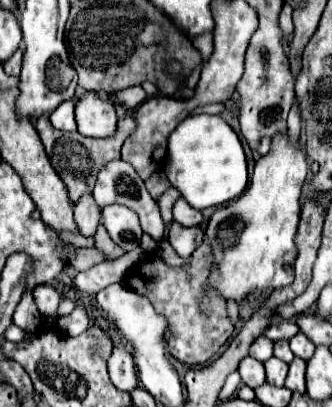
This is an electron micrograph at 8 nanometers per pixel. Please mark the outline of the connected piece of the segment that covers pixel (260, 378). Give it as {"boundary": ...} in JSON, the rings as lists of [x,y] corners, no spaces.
{"boundary":[[[246,357],[242,359],[240,367],[238,367],[240,375],[242,375],[242,383],[256,389],[260,387],[264,381],[266,381],[266,375],[264,375],[264,365],[252,357]]]}

